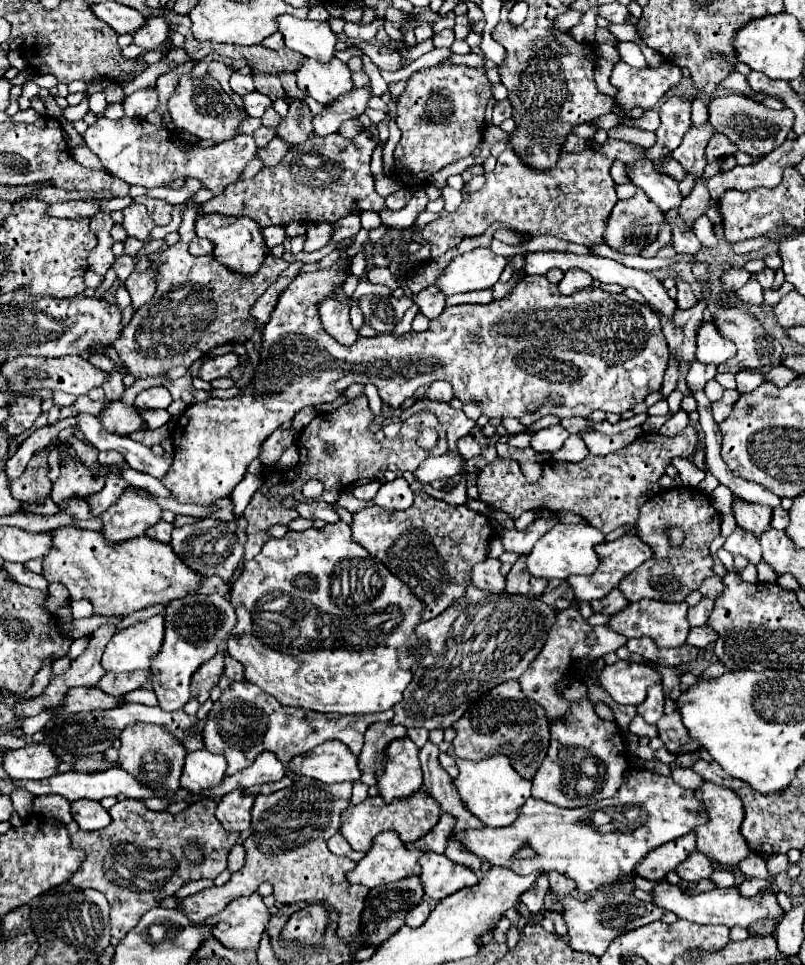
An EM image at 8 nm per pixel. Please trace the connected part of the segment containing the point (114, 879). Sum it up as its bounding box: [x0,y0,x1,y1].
[66,799,238,939]

